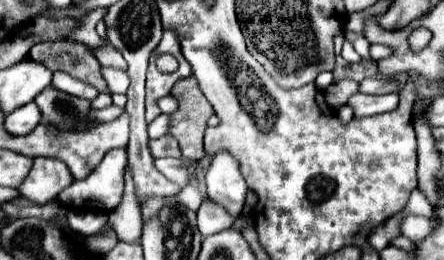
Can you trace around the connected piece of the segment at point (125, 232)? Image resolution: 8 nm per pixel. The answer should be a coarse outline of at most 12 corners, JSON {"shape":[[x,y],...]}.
{"shape":[[130,165],[124,173],[124,197],[108,213],[120,241],[142,237],[140,203]]}

